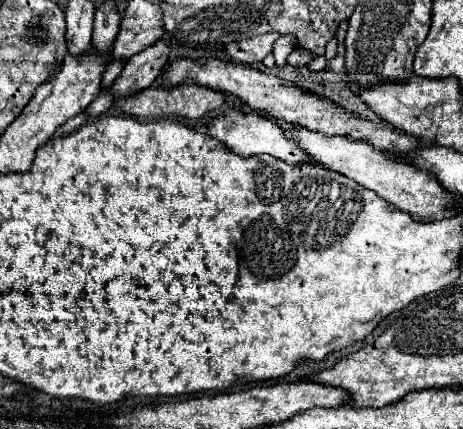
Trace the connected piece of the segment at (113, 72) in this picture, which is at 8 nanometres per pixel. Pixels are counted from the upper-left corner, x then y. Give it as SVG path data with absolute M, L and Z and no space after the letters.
M114 60L112 64L108 64L108 68L104 72L104 78L102 78L102 86L110 86L110 82L114 82L120 76L124 64L126 64L126 60Z

